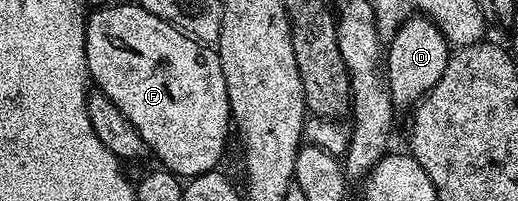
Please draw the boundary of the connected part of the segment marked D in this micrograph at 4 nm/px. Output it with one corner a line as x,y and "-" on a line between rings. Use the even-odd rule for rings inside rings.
423,16
405,19
386,46
386,85
393,107
415,107
442,80
450,57
450,43
440,29

